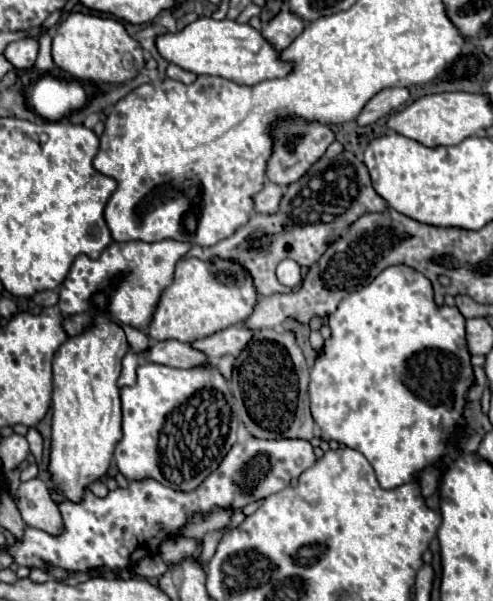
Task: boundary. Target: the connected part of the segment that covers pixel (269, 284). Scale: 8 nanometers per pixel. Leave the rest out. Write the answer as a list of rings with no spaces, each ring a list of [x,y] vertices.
[[[343,151],[335,159],[319,159],[299,181],[283,189],[283,199],[279,209],[271,215],[253,211],[249,221],[239,227],[231,237],[223,239],[213,247],[195,245],[187,257],[197,257],[203,261],[225,259],[241,265],[251,277],[253,287],[259,295],[287,293],[291,289],[283,287],[275,277],[275,267],[283,259],[295,259],[301,267],[311,267],[327,251],[327,247],[339,239],[361,215],[383,213],[387,203],[371,187],[371,179],[363,161],[353,153]]]

